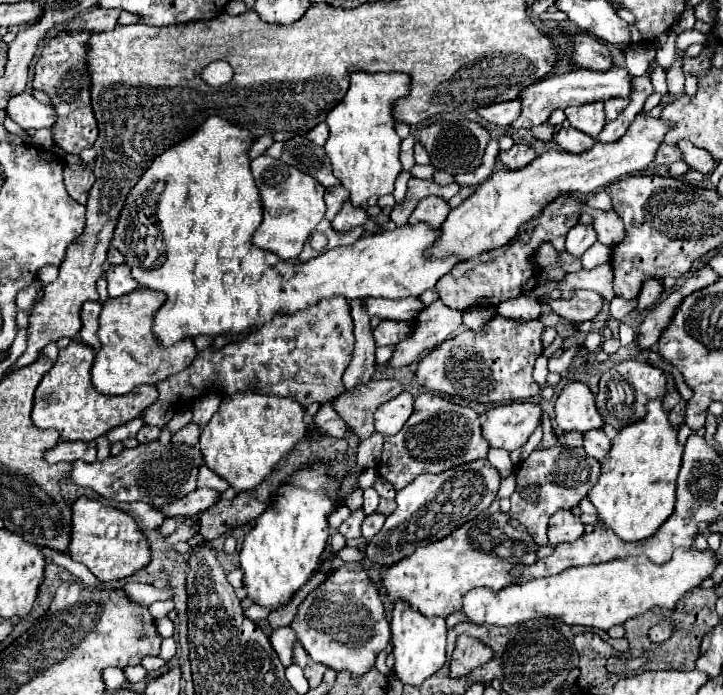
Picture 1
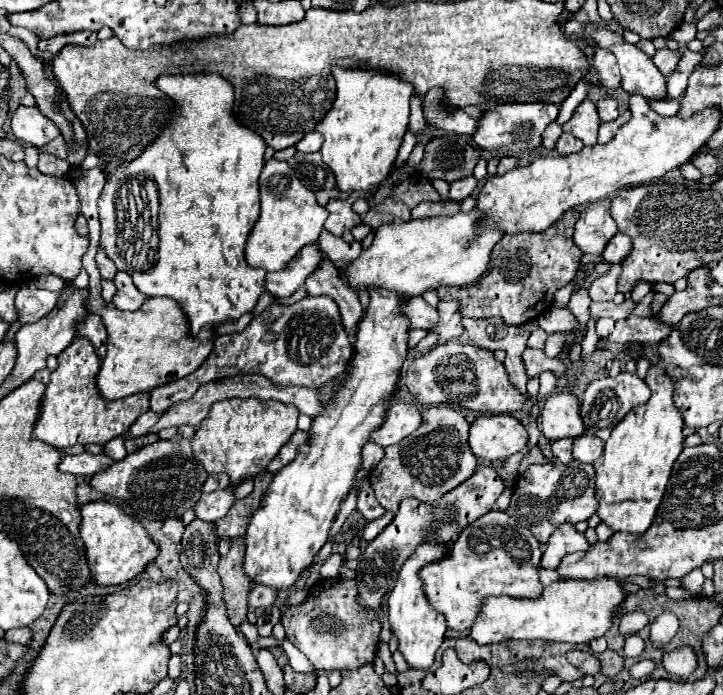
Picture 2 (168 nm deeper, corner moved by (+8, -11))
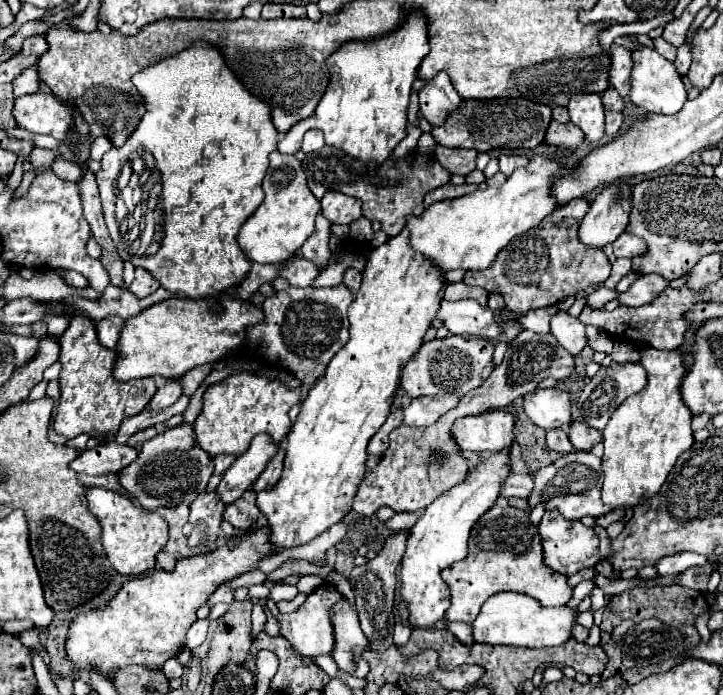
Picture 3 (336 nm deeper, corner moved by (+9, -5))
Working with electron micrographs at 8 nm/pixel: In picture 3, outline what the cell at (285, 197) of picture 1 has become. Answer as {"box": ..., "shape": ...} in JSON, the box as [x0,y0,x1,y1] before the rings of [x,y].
{"box":[239,151,321,263],"shape":[[[273,151],[269,155],[269,169],[263,179],[265,199],[259,209],[245,221],[239,231],[239,247],[247,259],[259,263],[277,263],[293,257],[315,229],[315,217],[321,211],[321,203],[307,187],[307,177],[301,163],[293,155]]]}

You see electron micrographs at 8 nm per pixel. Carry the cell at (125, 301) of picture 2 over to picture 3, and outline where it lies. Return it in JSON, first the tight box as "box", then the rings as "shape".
{"box":[129,269,157,299],"shape":[[[135,269],[135,281],[129,285],[129,291],[137,297],[137,299],[145,299],[149,297],[155,289],[157,289],[157,281],[153,281],[153,277],[149,277],[149,273],[145,273],[145,269]]]}

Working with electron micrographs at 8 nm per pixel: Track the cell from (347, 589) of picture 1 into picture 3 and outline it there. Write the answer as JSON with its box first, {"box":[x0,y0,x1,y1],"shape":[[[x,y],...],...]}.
{"box":[279,583,343,657],"shape":[[[327,583],[317,587],[313,593],[307,595],[305,603],[295,609],[293,613],[285,613],[279,615],[279,623],[281,623],[281,635],[293,645],[293,649],[305,657],[319,657],[319,655],[331,655],[335,649],[335,637],[333,637],[333,623],[331,623],[331,611],[333,605],[339,603],[343,599],[343,595],[337,591],[337,587],[333,583]]]}

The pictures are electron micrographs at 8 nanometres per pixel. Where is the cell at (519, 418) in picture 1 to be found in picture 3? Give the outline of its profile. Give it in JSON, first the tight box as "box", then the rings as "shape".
{"box":[453,409,515,453],"shape":[[[505,409],[485,411],[457,419],[453,423],[453,435],[463,451],[491,451],[497,453],[515,441],[513,435],[515,417]]]}

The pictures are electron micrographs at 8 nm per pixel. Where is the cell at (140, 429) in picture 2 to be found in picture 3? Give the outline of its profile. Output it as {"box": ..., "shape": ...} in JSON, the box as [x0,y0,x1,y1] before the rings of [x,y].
{"box":[149,379,181,411],"shape":[[[167,379],[167,383],[161,389],[157,389],[153,399],[149,401],[149,409],[161,411],[161,409],[173,405],[179,399],[179,395],[181,395],[181,383]]]}

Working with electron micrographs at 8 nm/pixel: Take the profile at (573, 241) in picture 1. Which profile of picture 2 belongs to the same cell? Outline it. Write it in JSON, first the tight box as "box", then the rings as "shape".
{"box":[574,199,618,257],"shape":[[[610,199],[590,203],[576,223],[574,243],[592,257],[602,255],[606,241],[618,233],[618,227],[610,215]]]}

